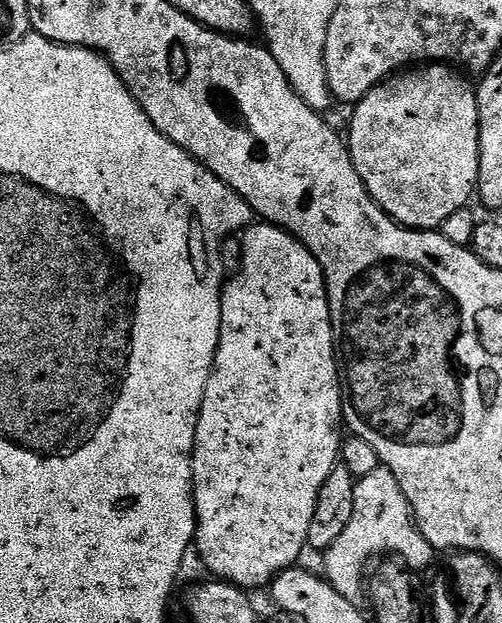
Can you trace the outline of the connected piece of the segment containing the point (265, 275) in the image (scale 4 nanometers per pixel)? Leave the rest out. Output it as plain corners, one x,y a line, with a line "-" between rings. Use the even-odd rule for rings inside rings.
255,222
250,225
242,233
243,239
243,269
236,274
235,277
226,281
223,290
223,301
221,302
221,334
219,335
219,345
217,346
217,354
215,355
215,367
211,370
211,377
205,386
205,398
201,402
201,410
199,411
199,421
197,422
197,430
195,431
195,449
191,455
191,465
193,466
193,474
195,475
195,539
193,541
194,551
199,551
199,556
203,559
205,567
211,571
212,577
228,581
237,585
244,590
252,590
251,588
259,588
270,585
271,581
285,571
286,568
296,567
300,563
299,555
302,554
303,548
308,547
307,535
309,534
309,526
313,522
313,514
317,506
317,498
321,486
325,482
325,478
329,478
329,474
335,468
336,464
341,460
341,445
345,439
345,428
343,418
343,390
341,387
341,368
337,363
337,341
335,339
335,327
331,325
331,311
329,310
329,301
327,300
327,280
323,277
323,268
317,262
317,258
308,250
300,240
292,236
290,232
286,232
284,228
278,228
276,224
268,224
266,222

